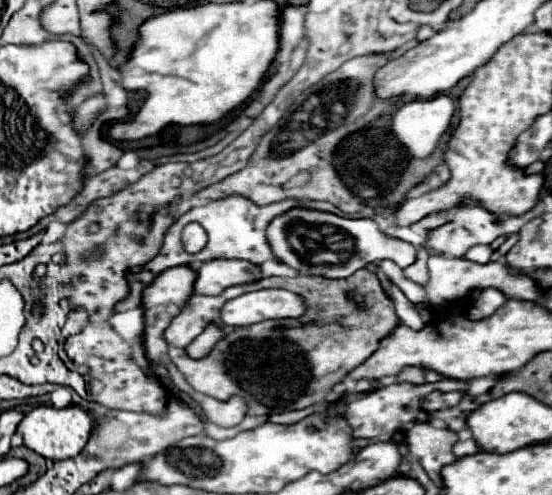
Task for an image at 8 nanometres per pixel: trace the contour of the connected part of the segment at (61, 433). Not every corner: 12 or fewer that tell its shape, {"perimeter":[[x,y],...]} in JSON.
{"perimeter":[[79,405],[23,417],[25,447],[61,461],[83,451],[95,419]]}

